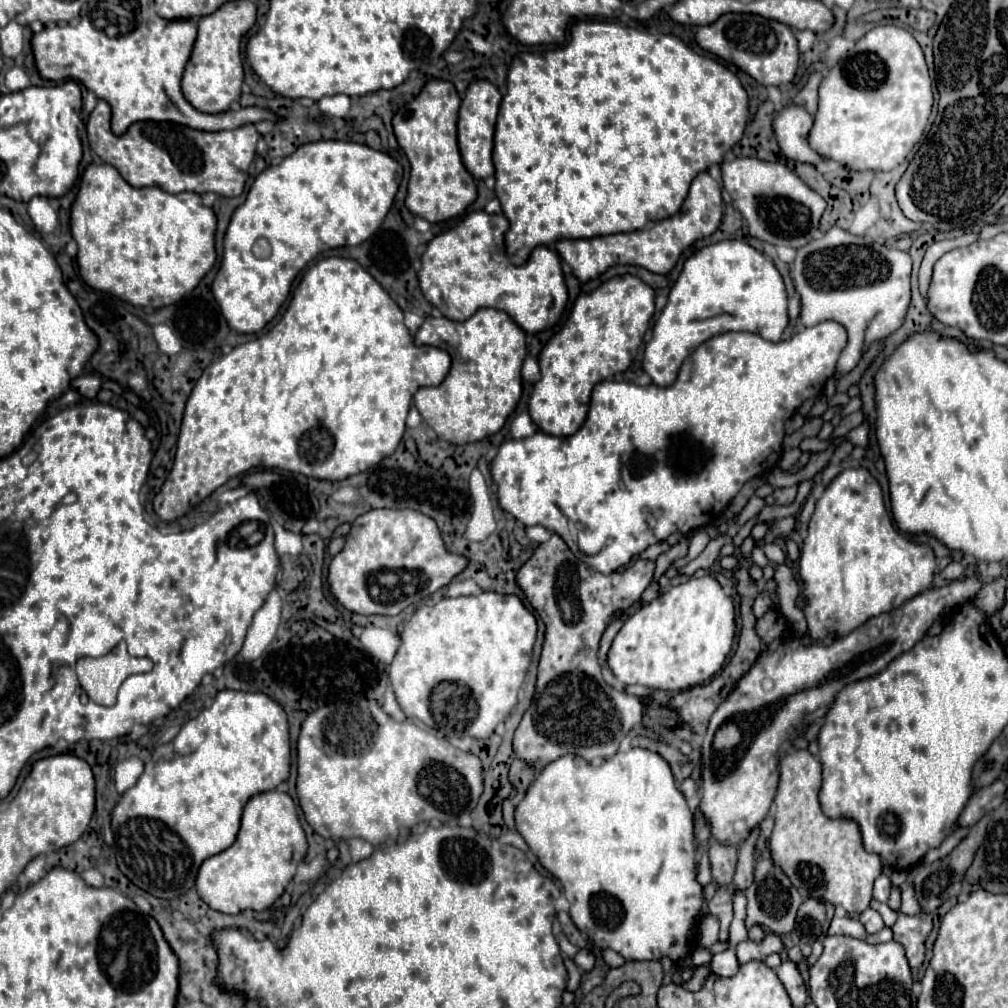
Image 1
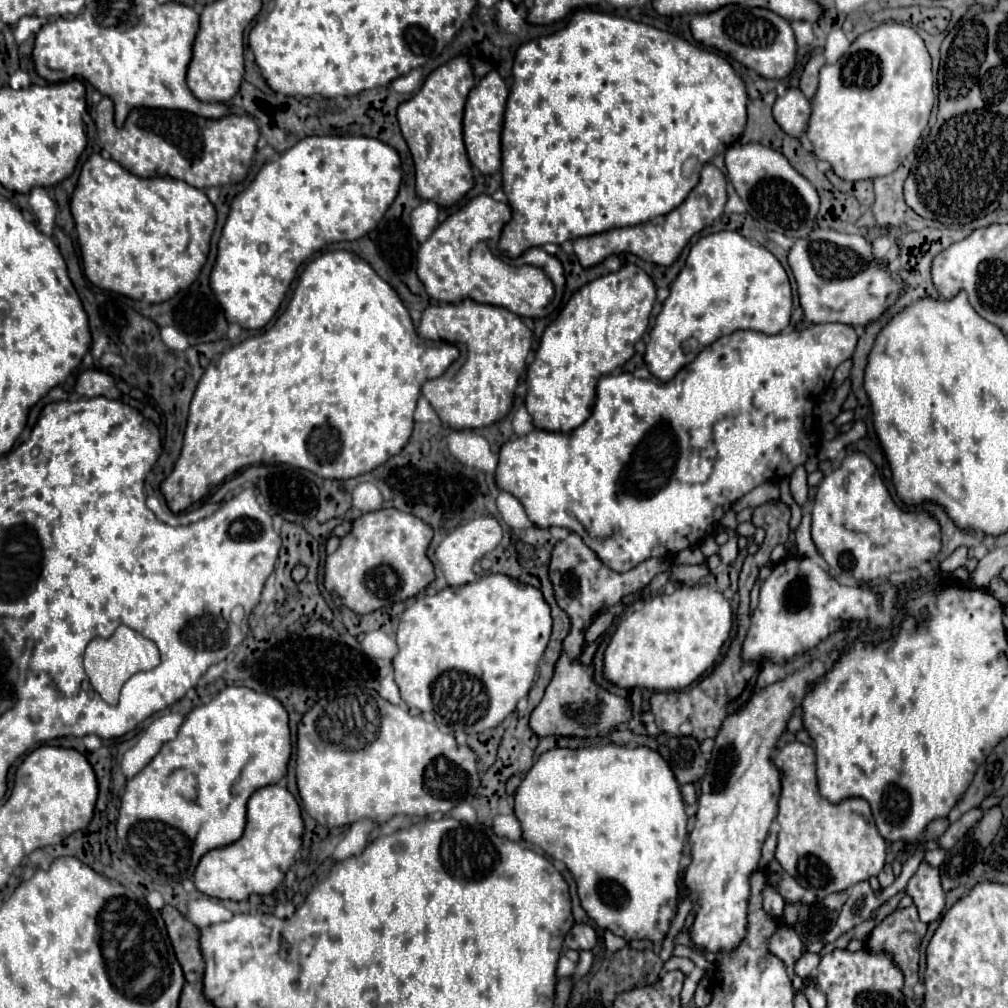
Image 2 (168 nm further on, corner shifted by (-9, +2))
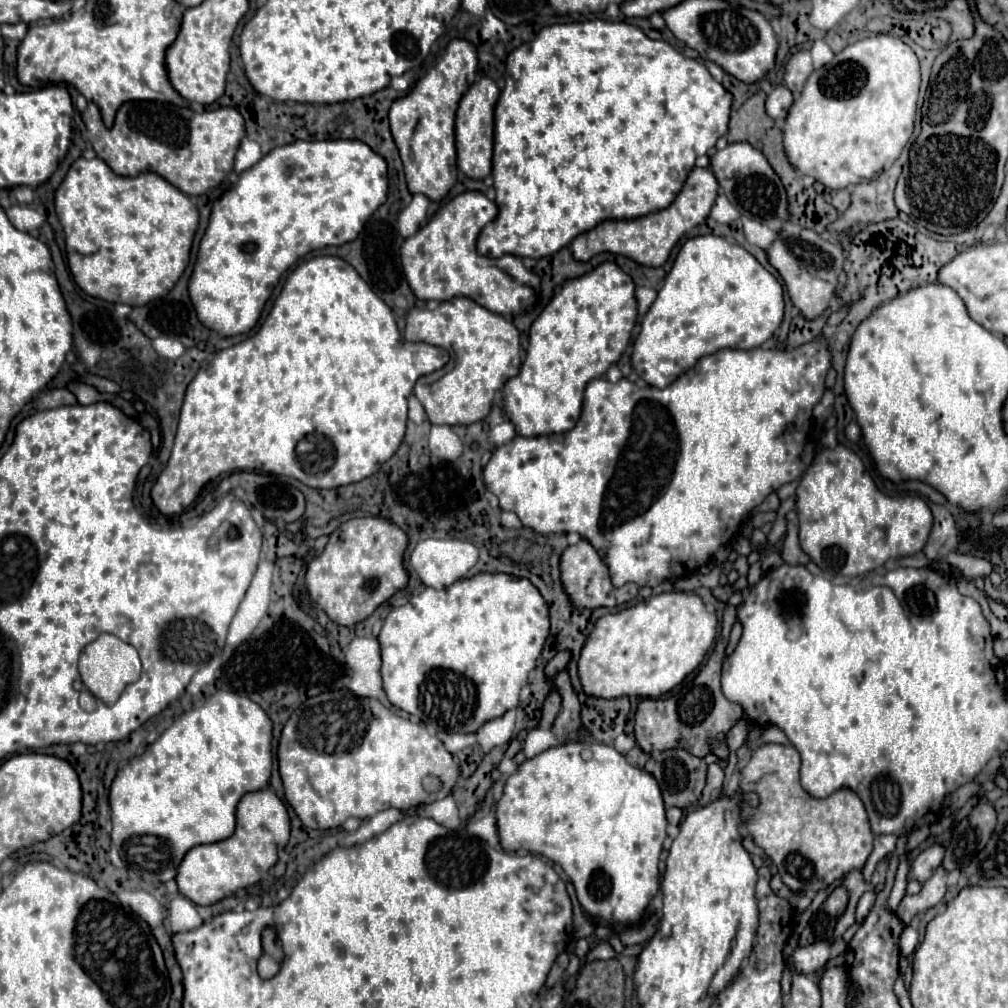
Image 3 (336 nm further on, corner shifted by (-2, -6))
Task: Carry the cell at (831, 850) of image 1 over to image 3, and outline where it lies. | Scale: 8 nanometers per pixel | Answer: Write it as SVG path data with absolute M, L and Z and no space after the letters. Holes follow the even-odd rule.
M791 744L757 746L741 770L739 792L755 792L759 804L745 806L739 816L743 828L775 862L781 880L793 892L819 892L853 868L863 868L873 850L873 832L865 806L853 790L839 788L827 798L813 798L799 784L799 766L799 754Z

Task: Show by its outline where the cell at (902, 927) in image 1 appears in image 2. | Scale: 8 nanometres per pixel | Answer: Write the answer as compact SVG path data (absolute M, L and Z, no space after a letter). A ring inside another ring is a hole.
M914 906L910 908L904 908L904 910L898 910L898 912L892 912L888 918L884 918L870 934L866 946L868 950L872 952L880 952L880 950L888 950L894 954L894 962L902 968L904 972L904 994L906 996L912 996L912 988L914 984L918 982L918 962L920 962L920 942L926 934L926 924L922 924L918 920L918 912Z

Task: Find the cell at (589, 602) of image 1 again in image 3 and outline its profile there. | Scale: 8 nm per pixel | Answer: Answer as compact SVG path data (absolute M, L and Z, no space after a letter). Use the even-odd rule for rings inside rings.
M581 540L575 546L569 546L563 556L561 556L561 582L565 592L571 596L571 602L577 608L599 608L599 606L619 606L631 598L637 596L639 588L635 584L625 584L621 588L613 586L611 578L609 578L609 570L605 566L605 562L601 562L601 556L597 554L597 550L593 550L593 546L587 540Z

